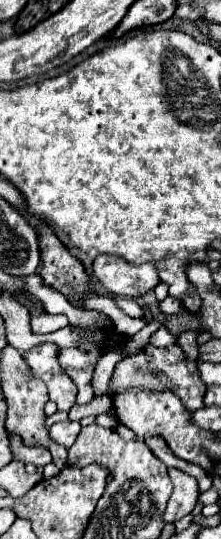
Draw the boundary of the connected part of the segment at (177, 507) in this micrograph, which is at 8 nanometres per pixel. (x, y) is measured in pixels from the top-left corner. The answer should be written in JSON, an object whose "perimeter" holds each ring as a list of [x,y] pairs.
{"perimeter":[[[170,469],[168,473],[170,473],[170,479],[174,483],[174,493],[172,493],[170,501],[168,501],[164,521],[174,523],[174,521],[186,517],[188,513],[192,513],[192,509],[196,507],[200,491],[198,491],[196,479],[190,477],[188,473],[178,471],[178,469]]]}

